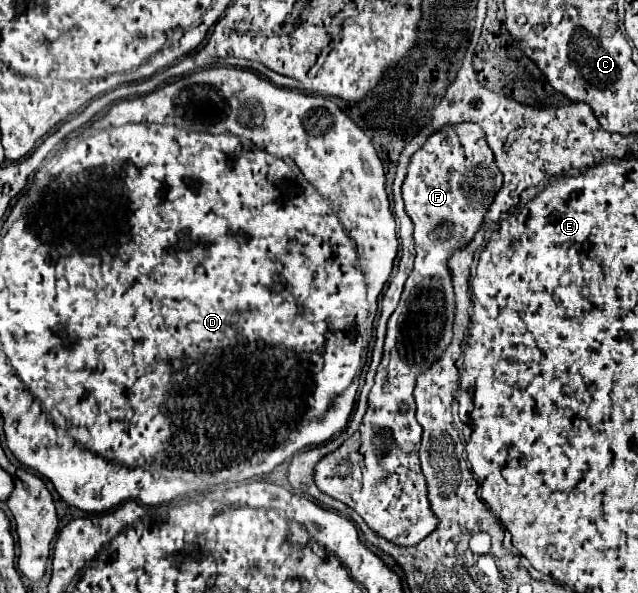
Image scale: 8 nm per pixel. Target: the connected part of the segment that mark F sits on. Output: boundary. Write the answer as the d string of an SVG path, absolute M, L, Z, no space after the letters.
M455 123L455 125L441 127L425 141L425 145L419 151L413 153L407 165L407 175L401 191L403 191L405 211L415 225L415 235L413 235L415 251L417 251L415 267L405 283L401 301L387 323L383 359L377 367L375 385L369 391L369 407L361 421L359 431L351 435L339 449L325 455L315 465L313 479L323 493L353 507L379 537L401 547L413 547L437 527L437 517L431 511L427 499L427 483L419 465L421 425L415 419L413 387L417 375L429 369L433 361L437 361L437 357L445 351L445 347L453 337L455 295L453 295L451 275L447 269L447 257L455 249L465 247L479 231L483 223L483 215L493 203L497 191L501 189L501 183L503 183L503 175L497 169L493 151L485 141L485 131L475 123Z

